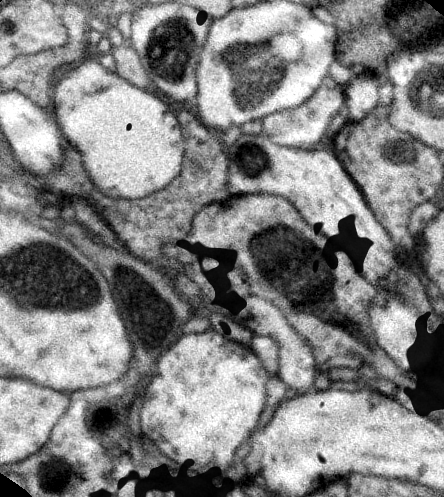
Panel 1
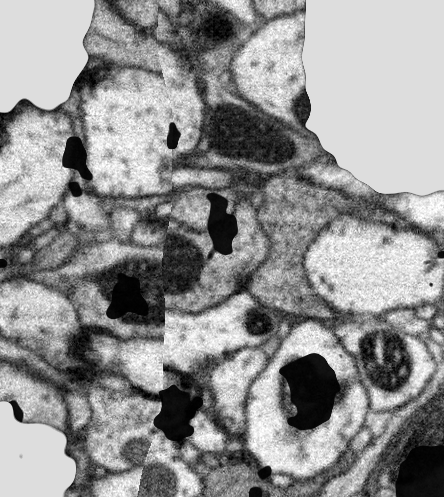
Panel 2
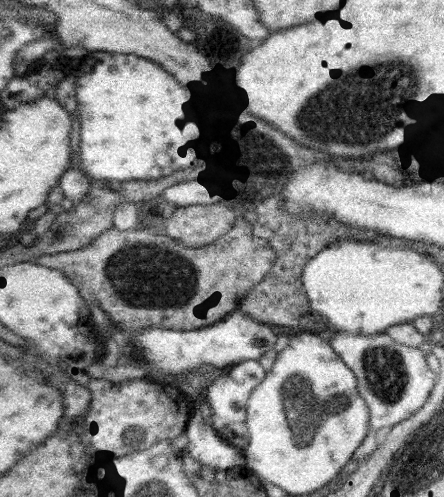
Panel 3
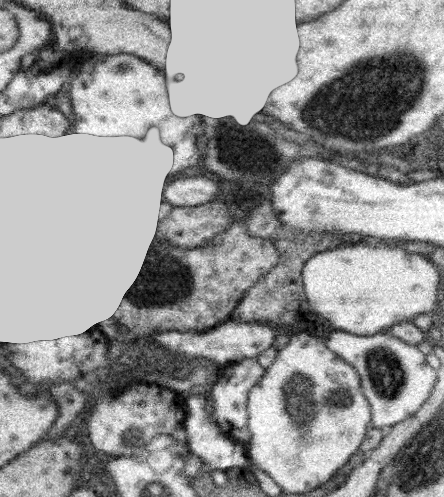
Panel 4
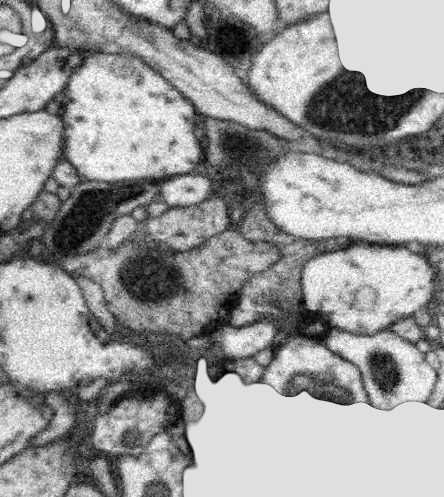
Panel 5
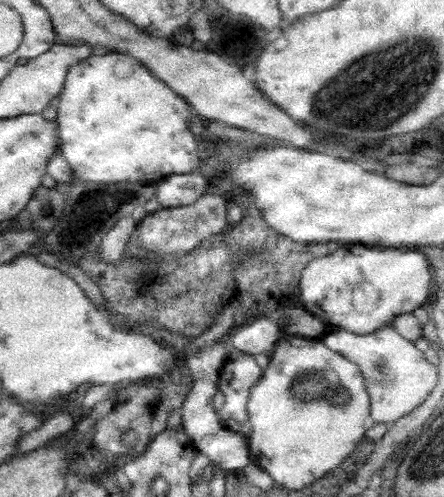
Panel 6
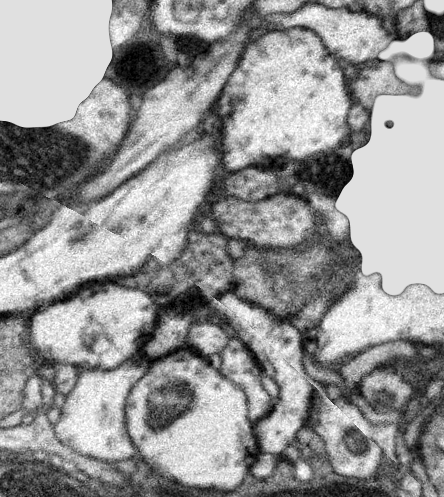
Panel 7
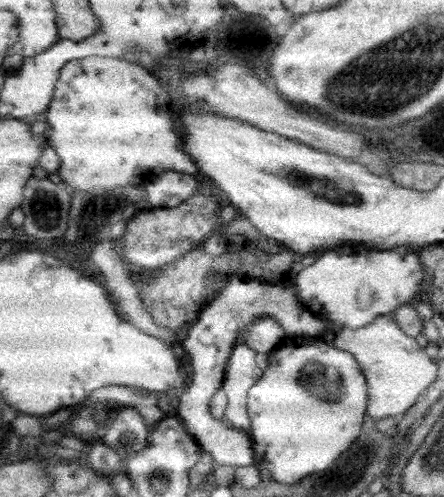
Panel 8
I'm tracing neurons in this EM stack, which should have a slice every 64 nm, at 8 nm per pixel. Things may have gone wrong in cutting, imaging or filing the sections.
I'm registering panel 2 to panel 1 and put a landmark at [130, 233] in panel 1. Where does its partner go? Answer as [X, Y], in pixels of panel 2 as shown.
[306, 190]

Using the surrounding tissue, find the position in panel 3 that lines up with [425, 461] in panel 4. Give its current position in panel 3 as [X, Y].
[425, 461]

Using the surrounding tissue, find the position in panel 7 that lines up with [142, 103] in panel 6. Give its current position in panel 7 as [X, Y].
[253, 90]

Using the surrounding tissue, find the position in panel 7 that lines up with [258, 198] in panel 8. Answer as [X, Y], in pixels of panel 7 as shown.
[178, 220]

